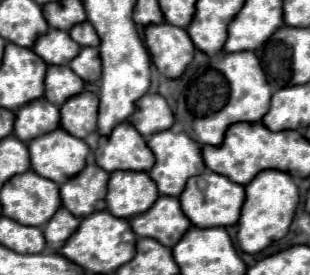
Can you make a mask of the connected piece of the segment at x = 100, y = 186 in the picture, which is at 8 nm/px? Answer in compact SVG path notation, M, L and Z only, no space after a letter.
M86 165L76 177L60 185L62 207L66 207L74 217L88 217L94 211L106 209L106 183L108 173L98 165Z

